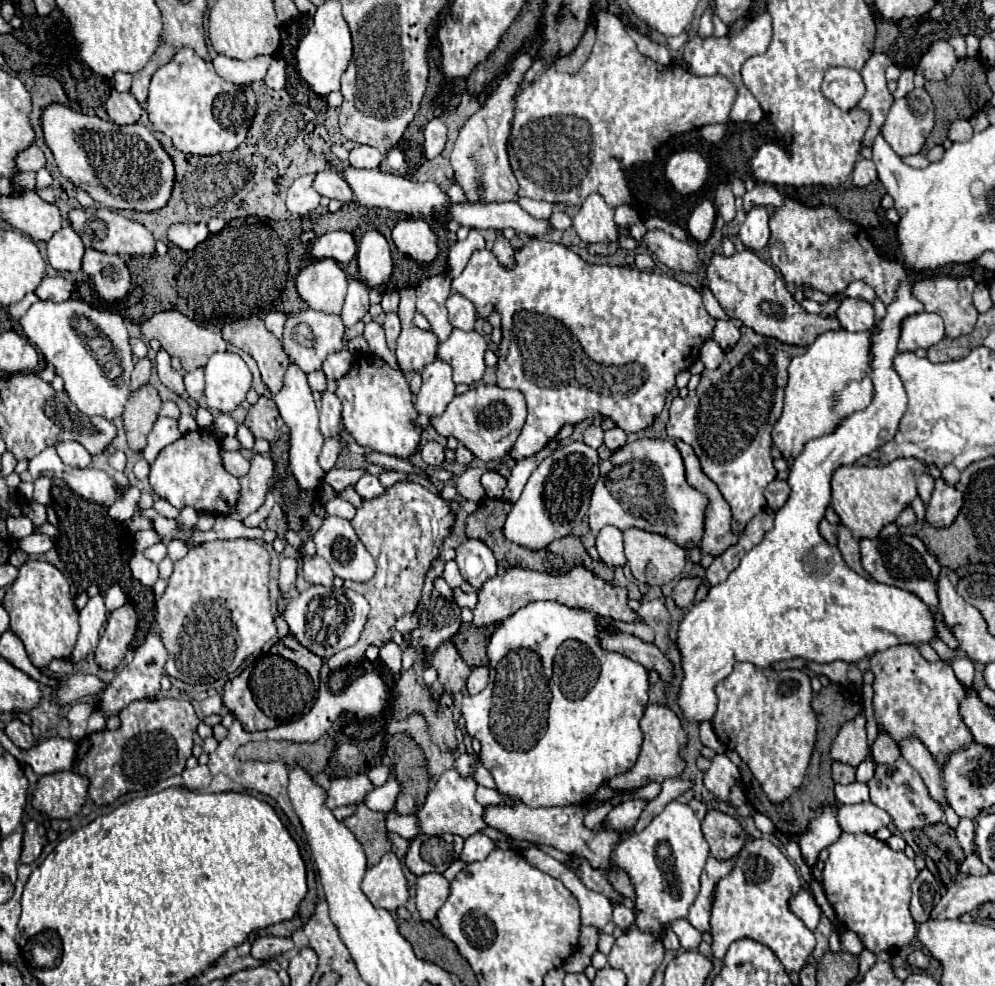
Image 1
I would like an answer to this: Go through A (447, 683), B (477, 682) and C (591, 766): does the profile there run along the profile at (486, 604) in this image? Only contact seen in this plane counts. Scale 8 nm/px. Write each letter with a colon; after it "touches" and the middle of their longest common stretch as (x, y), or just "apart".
A: apart
B: apart
C: touches (555, 601)

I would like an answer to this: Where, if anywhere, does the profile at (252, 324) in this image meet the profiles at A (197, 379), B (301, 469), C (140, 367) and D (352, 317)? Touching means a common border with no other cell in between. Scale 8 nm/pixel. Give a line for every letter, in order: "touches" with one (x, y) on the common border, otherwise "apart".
A: apart
B: touches (282, 378)
C: apart
D: apart

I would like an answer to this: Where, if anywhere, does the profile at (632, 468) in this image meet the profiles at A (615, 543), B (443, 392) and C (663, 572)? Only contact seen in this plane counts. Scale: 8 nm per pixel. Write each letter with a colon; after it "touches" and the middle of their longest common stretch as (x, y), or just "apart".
A: touches (608, 525)
B: apart
C: touches (657, 532)

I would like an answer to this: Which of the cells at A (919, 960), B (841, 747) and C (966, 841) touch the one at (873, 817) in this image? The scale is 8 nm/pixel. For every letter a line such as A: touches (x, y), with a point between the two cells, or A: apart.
A: apart
B: apart
C: apart

